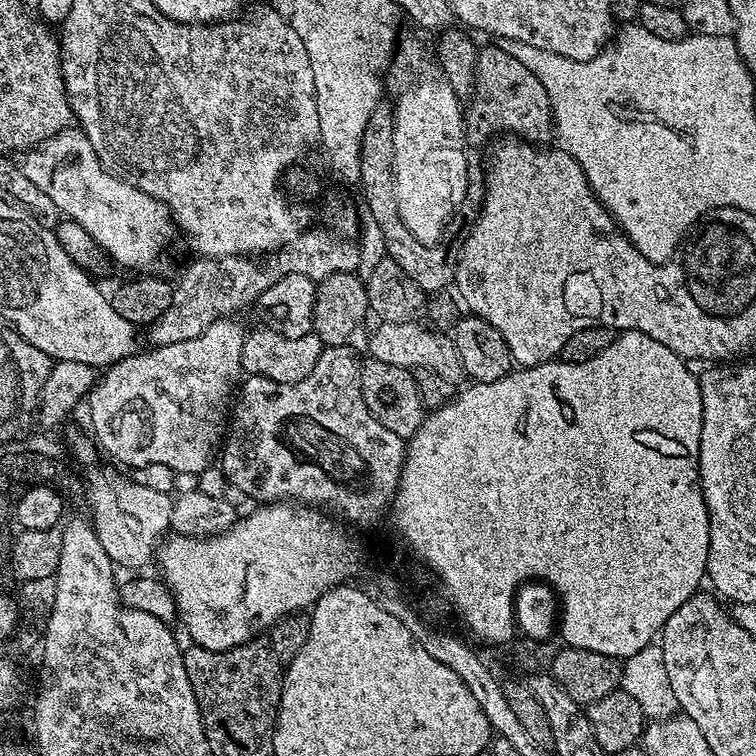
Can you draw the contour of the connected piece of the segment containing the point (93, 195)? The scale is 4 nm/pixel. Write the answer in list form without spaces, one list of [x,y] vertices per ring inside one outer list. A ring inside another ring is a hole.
[[[79,127],[67,128],[27,149],[19,157],[18,167],[49,196],[61,217],[78,222],[97,249],[109,252],[124,268],[156,270],[164,251],[178,236],[176,222],[166,205],[107,172]]]

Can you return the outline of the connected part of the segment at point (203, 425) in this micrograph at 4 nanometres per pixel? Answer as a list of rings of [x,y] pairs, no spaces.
[[[232,318],[218,320],[189,341],[152,346],[148,348],[149,352],[137,351],[135,356],[127,356],[111,365],[102,378],[97,379],[86,397],[88,416],[92,419],[91,435],[103,451],[105,448],[117,460],[117,465],[125,464],[120,466],[133,470],[157,463],[168,466],[174,473],[199,474],[213,463],[226,435],[230,423],[230,405],[242,376],[240,363],[246,332],[234,321]]]

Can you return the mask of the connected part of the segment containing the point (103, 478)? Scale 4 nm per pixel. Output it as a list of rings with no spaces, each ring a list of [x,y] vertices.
[[[88,468],[84,472],[84,480],[88,483],[88,504],[92,507],[90,523],[96,529],[98,542],[102,542],[102,550],[106,550],[113,565],[144,570],[151,560],[153,563],[162,538],[169,535],[173,497],[140,486],[131,475],[112,468]]]

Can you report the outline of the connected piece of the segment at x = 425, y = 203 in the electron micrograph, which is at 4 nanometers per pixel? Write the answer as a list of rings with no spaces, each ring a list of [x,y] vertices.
[[[401,43],[399,47],[395,49],[394,55],[384,76],[385,87],[387,89],[388,87],[392,88],[392,92],[396,96],[394,106],[392,105],[392,137],[394,138],[392,186],[394,188],[395,205],[398,206],[399,217],[402,218],[402,222],[405,223],[406,228],[410,230],[410,234],[414,235],[414,238],[426,246],[434,246],[441,241],[439,238],[442,234],[442,230],[443,228],[447,227],[447,224],[455,213],[456,208],[459,207],[462,198],[465,196],[466,186],[468,185],[468,166],[470,162],[469,159],[466,158],[463,150],[460,148],[461,144],[463,146],[466,138],[466,124],[464,121],[462,104],[459,104],[458,98],[455,94],[457,91],[455,90],[455,87],[445,78],[443,69],[440,67],[439,63],[430,55],[429,49],[427,52],[427,50],[424,49],[420,44],[402,44],[403,43]]]

